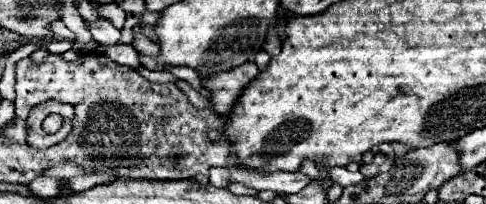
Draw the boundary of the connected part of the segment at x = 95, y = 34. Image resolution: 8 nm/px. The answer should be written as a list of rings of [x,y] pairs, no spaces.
[[[98,18],[94,24],[88,24],[90,26],[90,32],[92,32],[92,38],[98,42],[98,44],[106,44],[106,46],[112,46],[112,44],[118,44],[120,40],[120,30],[106,18]]]

